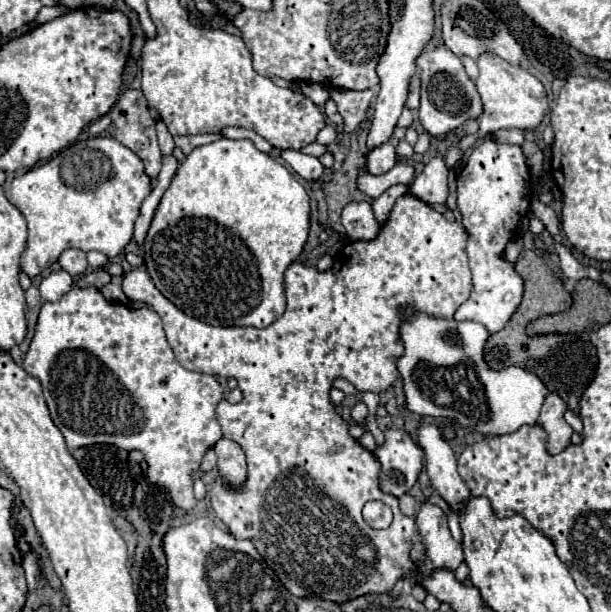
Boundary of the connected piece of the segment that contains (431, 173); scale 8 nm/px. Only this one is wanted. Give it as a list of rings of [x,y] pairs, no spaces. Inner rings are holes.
[[[436,156],[424,166],[422,174],[418,174],[412,184],[408,184],[408,192],[428,204],[446,204],[448,198],[446,178],[448,178],[448,168],[444,160]]]

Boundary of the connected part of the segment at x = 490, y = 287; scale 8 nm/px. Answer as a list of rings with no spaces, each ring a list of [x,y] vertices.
[[[486,138],[484,142],[476,144],[468,156],[468,162],[464,170],[458,174],[458,208],[462,212],[462,224],[468,230],[468,258],[470,258],[470,270],[474,276],[474,288],[470,298],[456,310],[456,320],[474,320],[488,328],[490,334],[502,330],[512,314],[516,312],[522,292],[524,292],[524,280],[516,274],[514,264],[504,262],[504,248],[510,242],[516,224],[528,210],[528,192],[530,192],[530,172],[526,166],[526,158],[522,154],[520,146],[512,144],[500,144],[492,138]]]

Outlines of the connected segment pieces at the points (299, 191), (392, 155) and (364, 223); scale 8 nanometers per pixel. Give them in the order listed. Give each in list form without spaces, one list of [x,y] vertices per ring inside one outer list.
[[[222,138],[218,142],[206,144],[206,146],[198,146],[194,148],[186,160],[178,166],[176,176],[172,178],[168,190],[164,192],[160,206],[154,214],[152,226],[146,234],[146,242],[144,242],[144,266],[146,272],[150,274],[152,282],[156,284],[156,288],[174,304],[178,306],[184,314],[212,324],[212,326],[254,326],[254,328],[266,328],[270,326],[278,316],[284,314],[286,310],[286,298],[284,298],[284,272],[286,268],[302,254],[302,248],[306,244],[310,232],[310,198],[304,190],[304,186],[288,172],[288,168],[284,168],[282,164],[278,164],[274,158],[270,158],[268,154],[260,152],[252,140],[228,140]]]
[[[390,142],[376,146],[366,154],[366,168],[374,176],[386,174],[394,164],[396,164],[396,150]]]
[[[350,202],[342,210],[342,226],[352,240],[372,240],[376,238],[380,224],[374,218],[372,204],[368,202]]]

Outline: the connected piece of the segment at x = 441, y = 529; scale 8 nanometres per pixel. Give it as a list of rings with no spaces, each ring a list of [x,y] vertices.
[[[424,502],[416,514],[418,532],[424,536],[428,562],[420,564],[422,572],[432,572],[438,568],[456,570],[464,560],[464,552],[460,544],[450,536],[446,514],[440,506]]]

